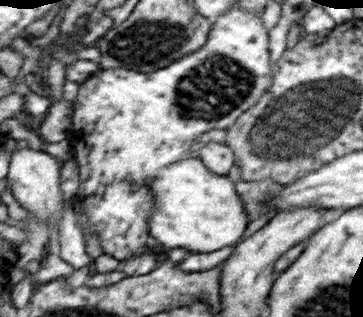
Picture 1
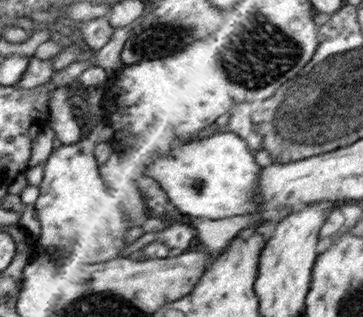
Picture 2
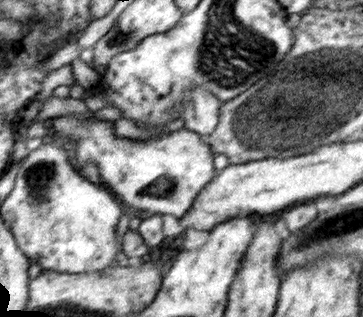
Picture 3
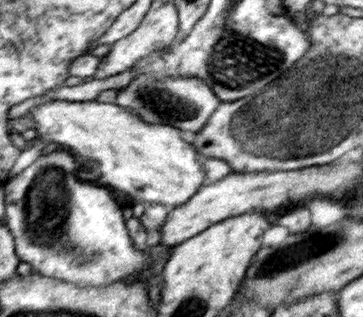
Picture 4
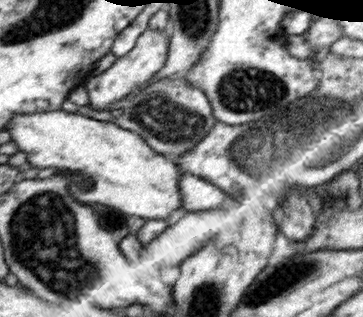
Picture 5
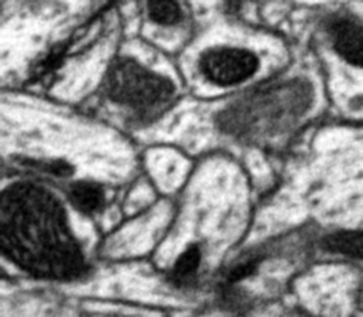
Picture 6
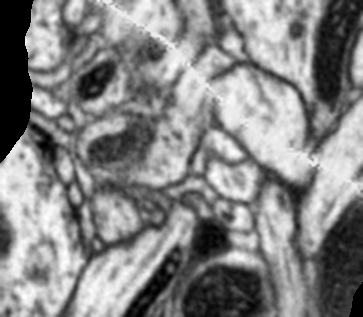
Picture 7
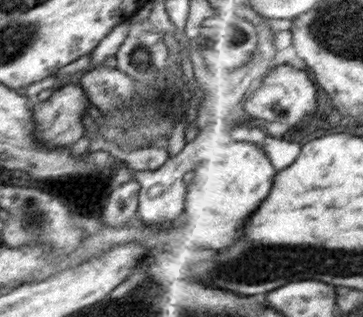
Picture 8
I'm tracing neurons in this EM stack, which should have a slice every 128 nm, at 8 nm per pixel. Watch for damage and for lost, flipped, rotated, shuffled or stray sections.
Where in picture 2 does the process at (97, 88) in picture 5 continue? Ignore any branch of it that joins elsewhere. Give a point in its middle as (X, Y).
(182, 16)

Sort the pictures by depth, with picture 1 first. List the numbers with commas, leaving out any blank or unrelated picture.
1, 2, 3, 4, 5, 6, 7, 8

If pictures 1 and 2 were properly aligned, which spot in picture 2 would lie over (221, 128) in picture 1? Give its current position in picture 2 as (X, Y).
(259, 104)

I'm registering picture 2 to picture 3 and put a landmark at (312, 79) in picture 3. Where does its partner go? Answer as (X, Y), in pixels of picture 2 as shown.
(342, 79)

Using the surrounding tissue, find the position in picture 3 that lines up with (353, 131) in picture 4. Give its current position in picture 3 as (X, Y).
(341, 122)

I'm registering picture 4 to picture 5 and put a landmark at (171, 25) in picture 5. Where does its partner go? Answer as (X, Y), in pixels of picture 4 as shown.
(170, 8)

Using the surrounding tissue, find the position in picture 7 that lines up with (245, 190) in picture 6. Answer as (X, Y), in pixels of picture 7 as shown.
(258, 76)

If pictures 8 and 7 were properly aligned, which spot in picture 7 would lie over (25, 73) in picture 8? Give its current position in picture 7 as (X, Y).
(71, 265)

